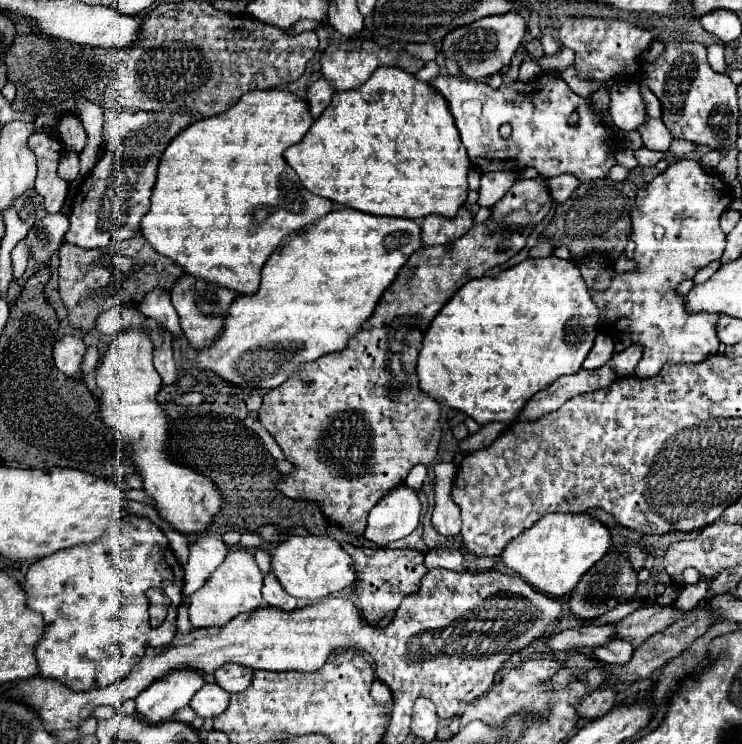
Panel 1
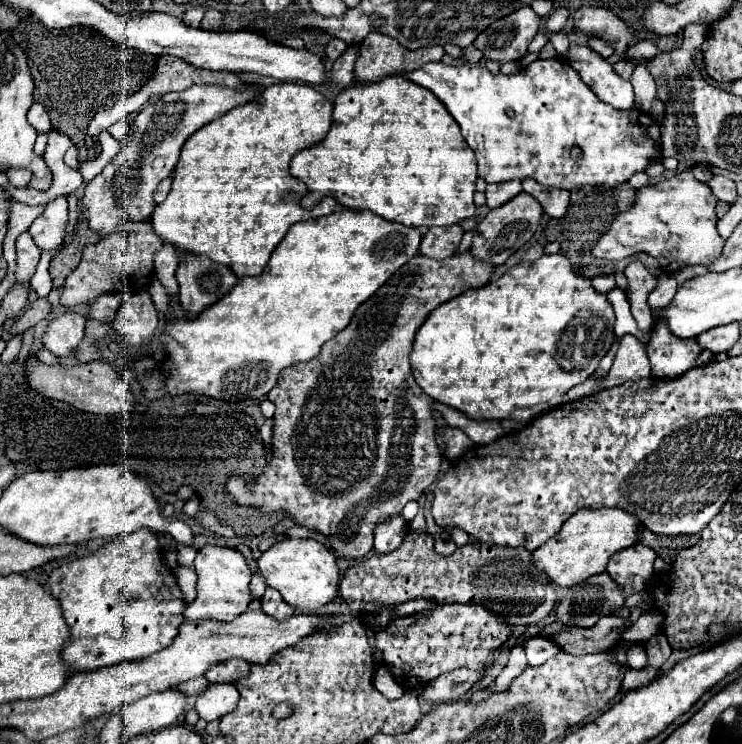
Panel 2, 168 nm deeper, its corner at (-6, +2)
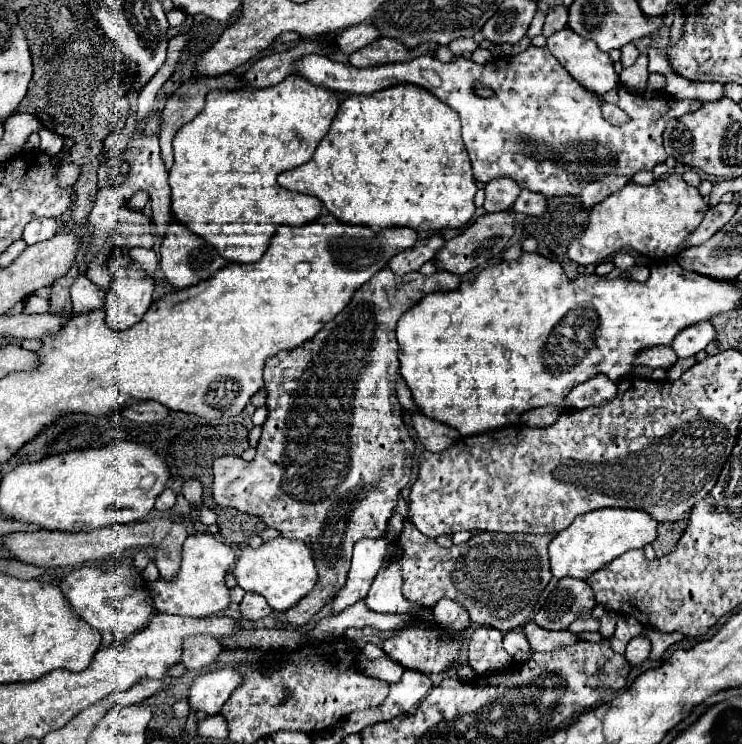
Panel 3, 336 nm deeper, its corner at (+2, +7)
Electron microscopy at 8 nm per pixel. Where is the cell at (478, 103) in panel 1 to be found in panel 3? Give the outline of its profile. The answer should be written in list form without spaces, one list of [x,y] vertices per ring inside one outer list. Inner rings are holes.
[[[529,46],[517,56],[487,64],[475,64],[461,56],[445,64],[429,54],[403,64],[363,70],[311,54],[297,62],[297,74],[317,86],[347,94],[373,94],[397,84],[423,86],[459,114],[465,148],[479,182],[487,184],[495,178],[511,178],[519,188],[539,192],[545,198],[577,196],[583,208],[593,208],[621,190],[633,174],[653,170],[653,166],[665,162],[663,130],[667,122],[703,106],[703,100],[677,100],[661,90],[645,90],[637,96],[637,114],[623,104],[631,120],[613,126],[601,114],[601,96],[583,90],[583,86],[553,58],[549,48],[535,46]],[[475,82],[489,86],[493,96],[475,96]],[[595,144],[605,146],[611,154],[591,154],[591,146]]]

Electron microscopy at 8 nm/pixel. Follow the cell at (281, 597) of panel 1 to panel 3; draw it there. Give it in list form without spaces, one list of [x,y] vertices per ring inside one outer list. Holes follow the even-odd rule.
[[[245,594],[241,604],[239,604],[239,612],[241,612],[241,618],[243,620],[249,620],[249,622],[255,622],[255,620],[261,620],[265,616],[269,616],[273,610],[269,608],[269,604],[265,604],[265,598],[259,596],[259,594]]]

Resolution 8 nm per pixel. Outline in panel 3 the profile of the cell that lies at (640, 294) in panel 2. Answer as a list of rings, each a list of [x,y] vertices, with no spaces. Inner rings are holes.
[[[617,252],[617,254],[613,256],[613,264],[615,264],[617,268],[621,268],[621,270],[629,270],[629,268],[635,264],[635,258],[633,258],[631,254],[627,254],[627,252]]]

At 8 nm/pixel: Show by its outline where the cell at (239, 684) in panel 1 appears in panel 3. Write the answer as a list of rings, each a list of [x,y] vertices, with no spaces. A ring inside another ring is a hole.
[[[189,638],[185,642],[185,654],[181,656],[181,662],[187,670],[201,670],[215,662],[215,658],[223,652],[223,646],[215,638]]]

